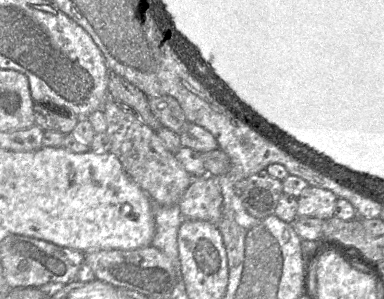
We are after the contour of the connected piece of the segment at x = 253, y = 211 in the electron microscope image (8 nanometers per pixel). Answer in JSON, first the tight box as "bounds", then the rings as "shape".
{"bounds":[240,170,282,219],"shape":[[[263,170],[247,178],[247,188],[240,199],[251,216],[263,219],[274,214],[282,194],[282,181]]]}

